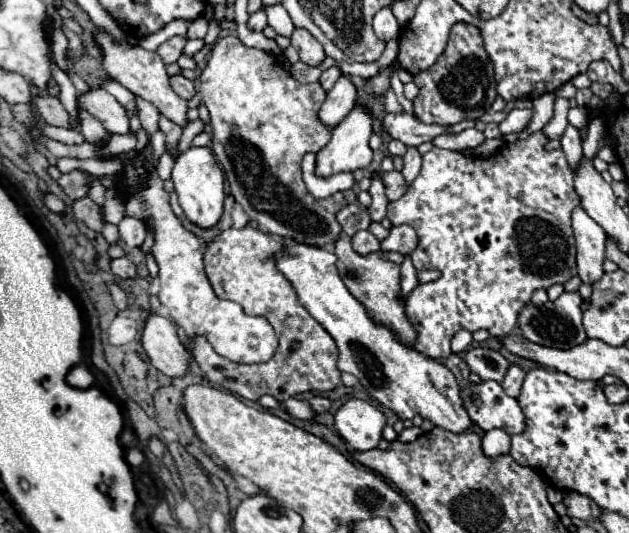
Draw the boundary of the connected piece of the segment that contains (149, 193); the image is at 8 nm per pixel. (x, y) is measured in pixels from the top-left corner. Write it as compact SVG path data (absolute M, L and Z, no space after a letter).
M144 153L132 155L128 165L120 171L120 195L126 205L126 215L130 217L152 217L156 225L156 243L154 243L154 257L160 267L158 279L162 285L162 291L158 293L160 303L168 309L170 319L184 329L188 337L204 337L210 341L214 351L234 363L266 363L278 349L278 337L272 329L272 325L264 317L248 317L244 309L234 301L222 301L216 297L210 281L204 273L204 249L206 245L200 245L198 237L184 229L180 219L174 217L168 193L162 187L162 181L158 175L148 169L148 163L144 161Z

